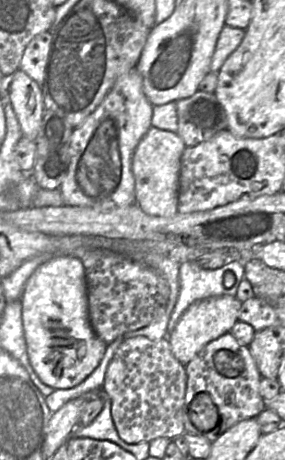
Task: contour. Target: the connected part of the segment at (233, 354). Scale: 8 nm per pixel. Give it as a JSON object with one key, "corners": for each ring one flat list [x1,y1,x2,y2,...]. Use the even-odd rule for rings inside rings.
{"corners":[[228,332,206,344,185,366,186,392,183,405,183,424,185,433,205,438,213,443,237,423,256,418,266,409,264,398,259,392,261,374,250,353,249,347,239,343],[198,393,207,393,219,414,218,424,210,431,199,431,191,422,189,405]]}

